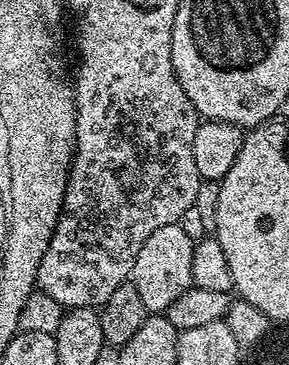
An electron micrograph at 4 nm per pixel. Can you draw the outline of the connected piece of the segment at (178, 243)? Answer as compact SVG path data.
M171 223L170 225L162 225L162 229L158 229L150 237L146 237L142 249L138 249L138 257L134 261L130 281L134 285L134 289L138 289L138 294L142 296L142 305L146 305L149 313L167 312L168 307L174 305L174 301L178 301L178 297L182 297L182 293L186 293L186 289L194 286L192 281L193 246L194 240L191 235L186 233L186 229L181 227L179 223Z

